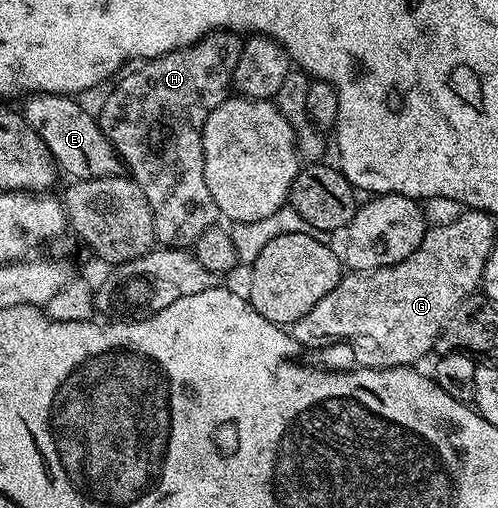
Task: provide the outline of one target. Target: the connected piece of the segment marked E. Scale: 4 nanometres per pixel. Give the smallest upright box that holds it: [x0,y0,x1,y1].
[24,93,124,179]

